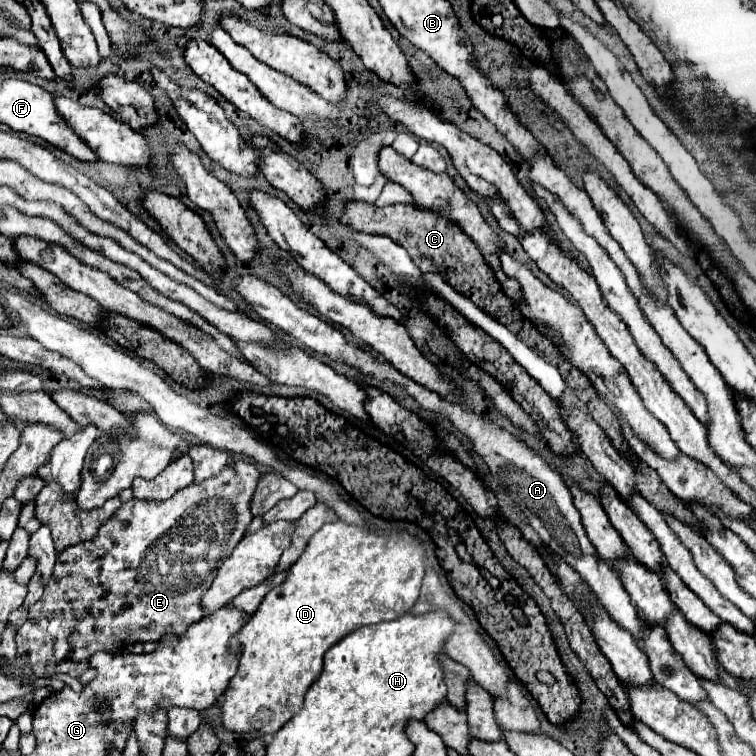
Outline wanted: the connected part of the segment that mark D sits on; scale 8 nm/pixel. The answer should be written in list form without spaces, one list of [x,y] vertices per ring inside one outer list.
[[[344,521],[324,525],[308,543],[298,561],[288,569],[286,579],[266,593],[258,611],[246,621],[246,625],[230,639],[230,649],[242,649],[238,659],[238,673],[230,679],[222,699],[222,725],[232,733],[252,731],[250,721],[262,709],[272,711],[266,733],[276,733],[286,721],[290,721],[304,703],[308,687],[318,679],[322,671],[324,653],[344,639],[348,633],[364,627],[392,621],[412,609],[420,595],[424,577],[426,553],[420,541],[408,533],[388,535],[374,533],[362,527],[348,525]]]

